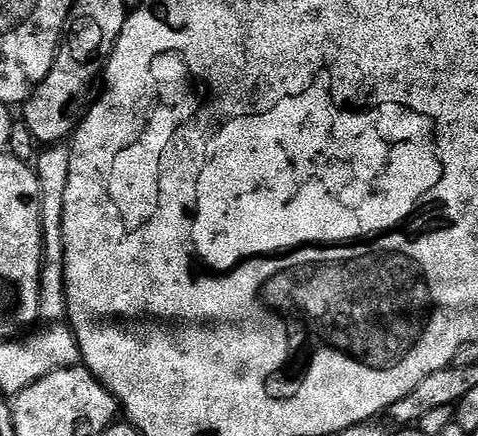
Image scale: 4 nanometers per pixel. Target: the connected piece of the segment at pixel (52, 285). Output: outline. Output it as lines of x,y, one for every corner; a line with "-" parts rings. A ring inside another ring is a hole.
49,146
36,157
35,171
41,195
41,233
45,247
45,259
41,269
41,299
44,307
65,307
65,243
63,242
63,194
67,194
67,178
71,174
70,149
65,146

